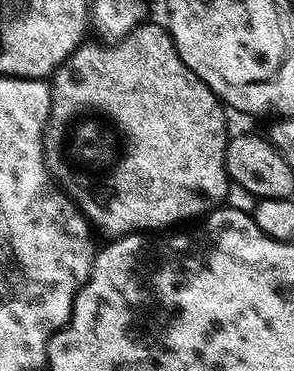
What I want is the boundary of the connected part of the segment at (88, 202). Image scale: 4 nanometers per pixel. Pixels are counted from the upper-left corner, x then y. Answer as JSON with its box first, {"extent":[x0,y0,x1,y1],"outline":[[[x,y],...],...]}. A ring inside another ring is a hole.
{"extent":[44,24,230,240],"outline":[[[141,24],[135,30],[131,30],[120,42],[88,45],[81,45],[80,49],[72,53],[50,78],[52,103],[48,113],[48,122],[44,126],[44,162],[48,165],[49,175],[63,187],[89,223],[99,233],[101,230],[102,233],[109,234],[107,237],[112,240],[122,238],[125,234],[164,232],[177,224],[199,219],[217,209],[227,199],[230,185],[228,169],[224,163],[230,137],[228,122],[224,119],[226,110],[211,88],[197,74],[190,72],[186,64],[182,64],[172,35],[163,25]]]}

